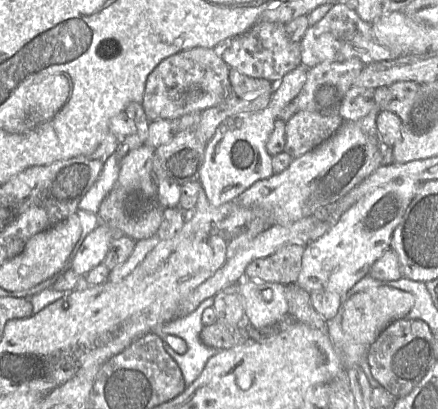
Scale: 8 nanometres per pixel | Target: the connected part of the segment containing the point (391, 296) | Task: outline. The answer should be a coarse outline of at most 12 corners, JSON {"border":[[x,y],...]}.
{"border":[[390,286],[352,294],[342,329],[371,345],[406,317],[413,294]]}

